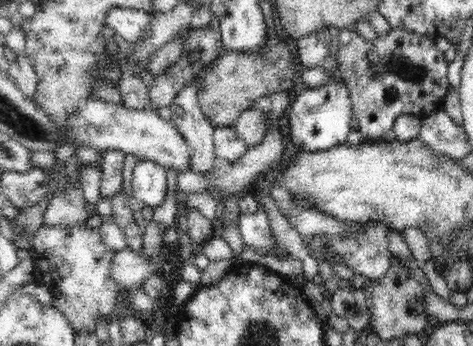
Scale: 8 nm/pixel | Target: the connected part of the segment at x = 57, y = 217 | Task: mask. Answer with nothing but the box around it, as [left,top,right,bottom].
[43,189,94,227]

